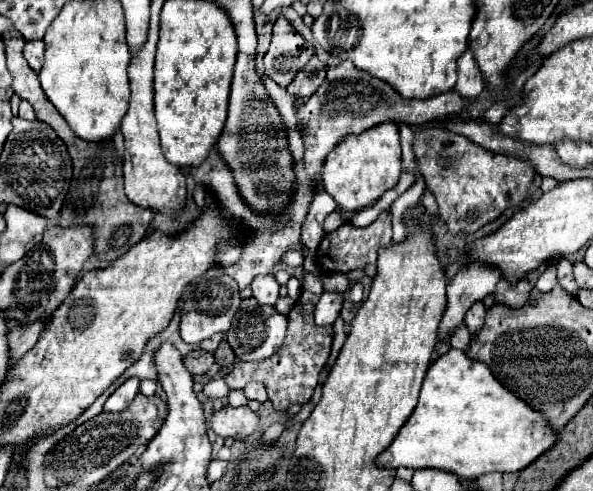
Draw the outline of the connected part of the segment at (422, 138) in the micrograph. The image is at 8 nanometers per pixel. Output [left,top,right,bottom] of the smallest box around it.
[413,129,535,233]

